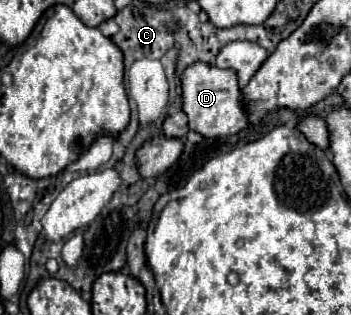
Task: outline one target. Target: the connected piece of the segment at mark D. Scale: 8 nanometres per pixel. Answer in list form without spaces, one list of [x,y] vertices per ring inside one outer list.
[[[194,63],[182,73],[182,109],[188,115],[190,129],[202,137],[228,137],[248,127],[248,113],[238,87],[238,75],[232,69],[220,69],[210,63]]]

